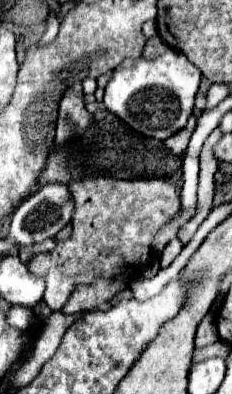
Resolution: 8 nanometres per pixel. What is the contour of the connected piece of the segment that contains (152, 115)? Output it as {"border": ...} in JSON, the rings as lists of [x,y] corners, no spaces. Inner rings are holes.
{"border":[[[166,49],[154,59],[126,59],[114,71],[106,85],[104,105],[108,111],[118,115],[124,123],[146,137],[166,141],[174,133],[186,127],[192,115],[194,97],[200,85],[200,69],[188,61],[188,57],[178,49]]]}

